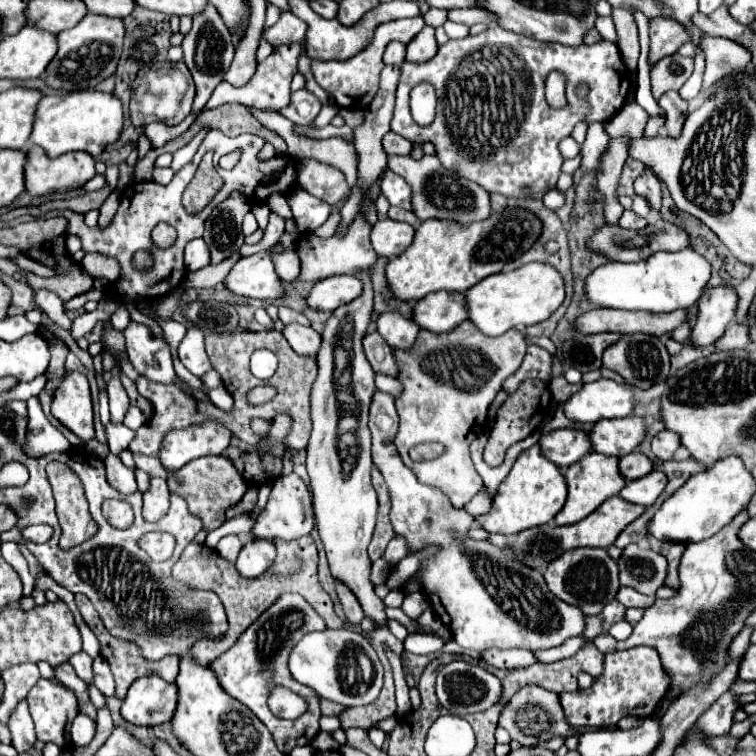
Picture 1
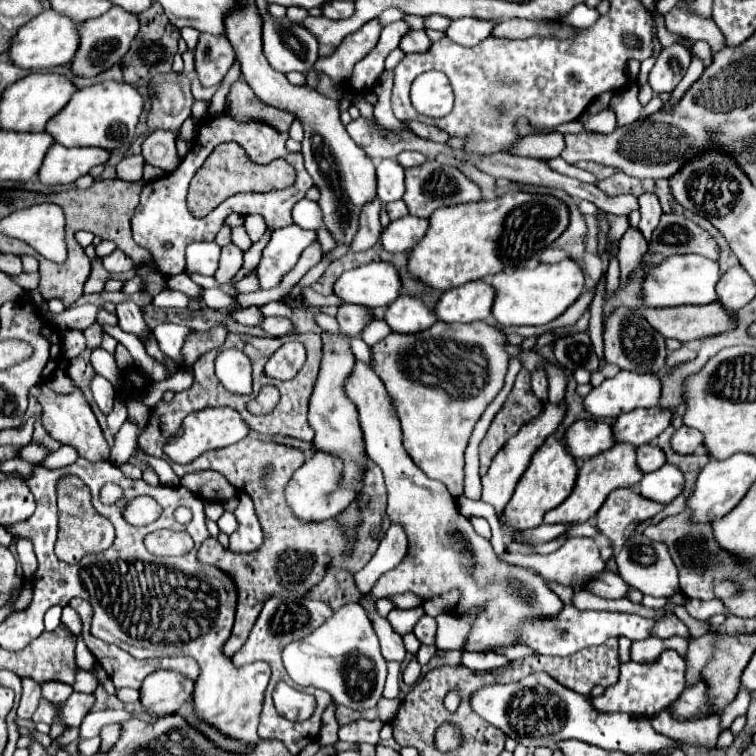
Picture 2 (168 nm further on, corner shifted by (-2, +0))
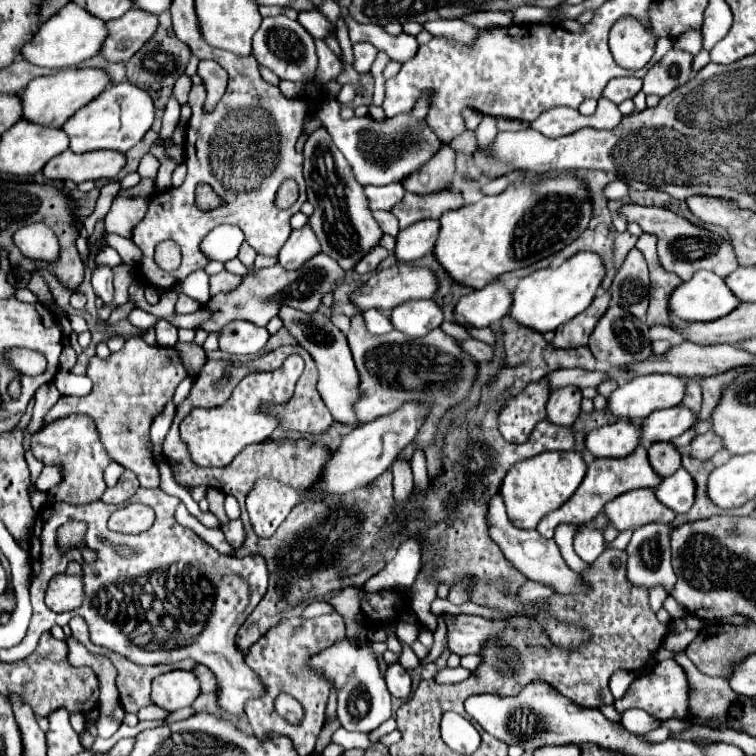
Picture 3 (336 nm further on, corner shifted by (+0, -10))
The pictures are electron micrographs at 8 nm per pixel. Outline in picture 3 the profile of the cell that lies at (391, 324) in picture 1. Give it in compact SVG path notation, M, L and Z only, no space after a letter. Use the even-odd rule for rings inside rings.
M412 299L392 309L390 321L396 331L418 339L440 327L442 311L430 299Z

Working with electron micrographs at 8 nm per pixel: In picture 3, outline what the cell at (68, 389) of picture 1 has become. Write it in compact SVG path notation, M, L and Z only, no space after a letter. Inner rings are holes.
M69 415L52 421L50 425L43 426L34 435L29 436L29 445L36 459L42 463L62 467L64 479L58 487L54 487L48 495L48 501L66 501L66 503L90 503L102 497L106 491L104 469L110 463L108 453L104 451L96 425L86 415Z

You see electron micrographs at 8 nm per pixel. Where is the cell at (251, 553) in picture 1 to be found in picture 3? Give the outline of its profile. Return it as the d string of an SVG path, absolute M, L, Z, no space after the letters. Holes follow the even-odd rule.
M240 519L222 525L222 531L224 531L224 535L226 535L226 541L228 541L234 549L240 549L240 547L242 547L242 543L244 543L244 539L246 539L246 533L244 533L244 525L242 525Z

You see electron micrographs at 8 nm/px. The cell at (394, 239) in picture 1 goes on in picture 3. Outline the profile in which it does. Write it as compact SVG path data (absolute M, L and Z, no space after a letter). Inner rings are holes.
M420 221L412 227L406 227L396 237L394 255L398 261L410 263L432 251L434 241L438 239L438 221Z

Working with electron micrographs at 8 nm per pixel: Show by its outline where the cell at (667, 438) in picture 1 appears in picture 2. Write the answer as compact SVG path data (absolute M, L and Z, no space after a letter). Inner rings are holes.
M680 427L672 437L672 449L676 453L694 453L698 447L702 447L704 435L698 429L692 427Z

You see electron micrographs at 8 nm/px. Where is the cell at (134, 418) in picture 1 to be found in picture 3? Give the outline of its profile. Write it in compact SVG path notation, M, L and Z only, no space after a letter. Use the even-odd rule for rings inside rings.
M110 463L108 465L108 469L106 469L106 485L108 487L112 487L112 485L116 485L116 481L118 481L118 477L124 473L124 467L120 467L118 463Z

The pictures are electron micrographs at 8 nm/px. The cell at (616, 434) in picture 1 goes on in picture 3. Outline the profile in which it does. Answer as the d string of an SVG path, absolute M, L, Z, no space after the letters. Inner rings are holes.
M672 407L660 409L644 419L640 419L640 443L658 443L658 441L672 441L674 437L682 435L694 423L694 413L686 407ZM656 435L656 437L654 437Z

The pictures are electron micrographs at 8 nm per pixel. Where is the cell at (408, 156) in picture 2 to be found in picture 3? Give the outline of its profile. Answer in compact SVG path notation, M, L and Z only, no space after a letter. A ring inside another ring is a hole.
M450 147L440 149L438 155L430 159L430 163L416 171L416 175L408 175L408 179L404 179L404 189L410 193L432 193L438 187L450 187L456 171L454 161L456 155Z

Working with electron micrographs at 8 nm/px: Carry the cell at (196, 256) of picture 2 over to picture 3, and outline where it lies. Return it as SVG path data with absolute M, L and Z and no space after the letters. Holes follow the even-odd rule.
M204 269L194 271L192 275L188 275L182 281L182 293L192 297L192 299L196 299L203 306L208 305L208 301L211 298L209 294L209 278L210 276Z

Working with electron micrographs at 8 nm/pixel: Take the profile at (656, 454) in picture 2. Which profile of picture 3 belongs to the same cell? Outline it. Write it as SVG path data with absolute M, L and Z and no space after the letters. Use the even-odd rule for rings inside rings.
M652 443L648 447L648 459L660 477L668 477L680 467L680 453L672 443Z

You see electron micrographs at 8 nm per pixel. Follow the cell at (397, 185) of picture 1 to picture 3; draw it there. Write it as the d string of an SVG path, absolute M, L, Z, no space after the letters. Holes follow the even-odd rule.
M390 183L384 187L368 185L368 187L364 187L364 193L370 201L372 211L376 211L376 209L390 211L404 197L404 187L402 187L402 183Z

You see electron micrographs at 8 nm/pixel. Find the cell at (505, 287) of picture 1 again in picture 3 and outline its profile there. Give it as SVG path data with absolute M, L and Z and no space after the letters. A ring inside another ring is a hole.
M588 251L576 253L574 257L566 259L558 269L540 269L520 279L518 287L512 291L512 309L508 315L528 329L540 333L556 331L558 325L576 317L592 303L594 291L598 289L602 277L604 267L598 255Z

